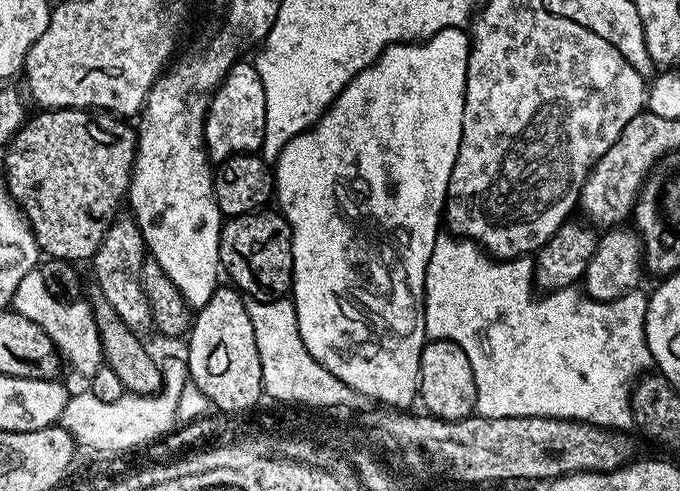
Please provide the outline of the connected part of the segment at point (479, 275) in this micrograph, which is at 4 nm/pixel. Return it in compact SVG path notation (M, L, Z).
M441 234L437 236L434 242L434 250L430 254L430 262L426 270L426 286L424 287L424 335L429 341L434 340L449 340L458 346L462 346L462 350L466 350L466 358L470 358L470 366L474 370L474 386L476 387L476 411L475 415L485 416L486 418L510 418L511 416L549 416L550 418L558 418L559 420L583 420L590 424L596 424L599 428L610 428L613 430L628 430L633 427L634 421L632 418L632 386L645 375L653 367L654 361L650 354L650 346L646 338L646 314L648 313L648 297L649 293L644 290L627 292L622 298L617 300L592 300L586 294L582 294L579 287L573 286L563 288L557 292L549 292L547 294L537 295L537 300L532 300L532 292L534 293L534 281L532 279L533 261L528 256L517 256L510 260L501 260L493 258L476 243L475 240L465 240L457 238L452 234Z

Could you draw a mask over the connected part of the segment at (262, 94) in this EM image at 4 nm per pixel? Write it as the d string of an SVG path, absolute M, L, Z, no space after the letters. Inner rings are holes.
M237 62L226 74L226 78L216 87L216 93L208 104L208 113L204 119L204 146L208 150L209 161L223 162L232 156L256 154L263 149L266 130L266 90L262 78L258 78L255 63Z

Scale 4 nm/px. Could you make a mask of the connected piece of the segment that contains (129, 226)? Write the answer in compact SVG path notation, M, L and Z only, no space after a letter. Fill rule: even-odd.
M117 219L108 225L108 232L103 242L98 246L96 255L90 261L90 267L96 271L94 282L99 285L102 294L106 294L106 302L114 306L118 318L126 322L126 326L133 330L148 328L152 323L150 306L146 302L146 294L142 290L140 275L142 266L146 259L144 239L140 233L140 227L136 225L135 219Z

